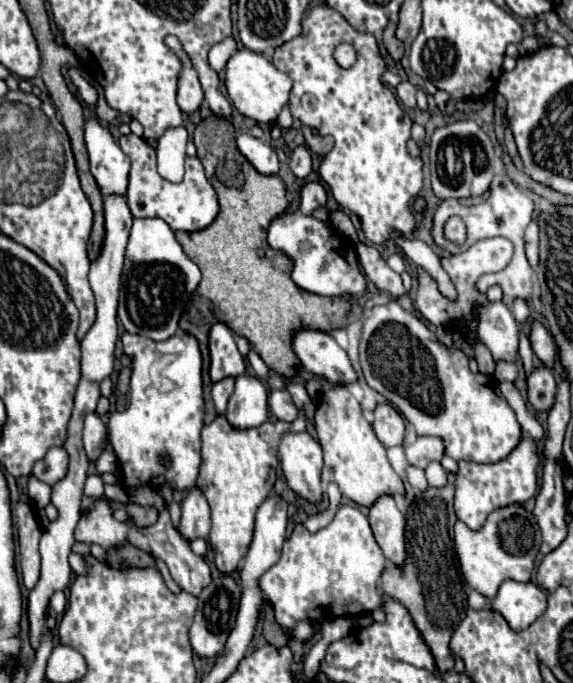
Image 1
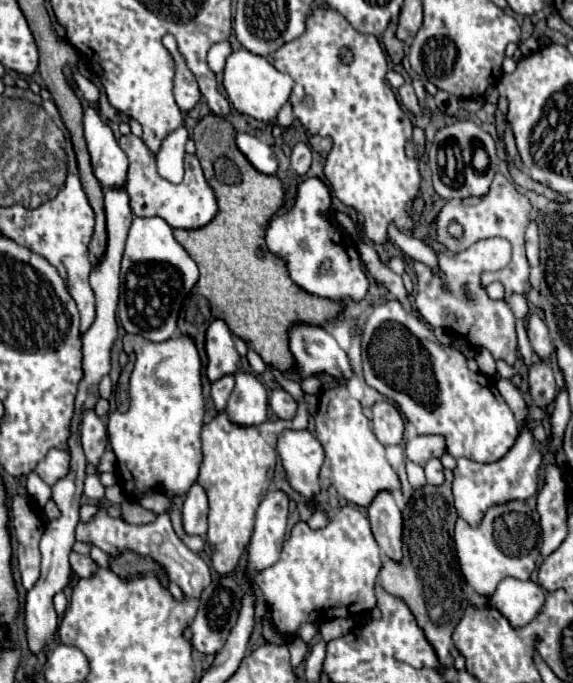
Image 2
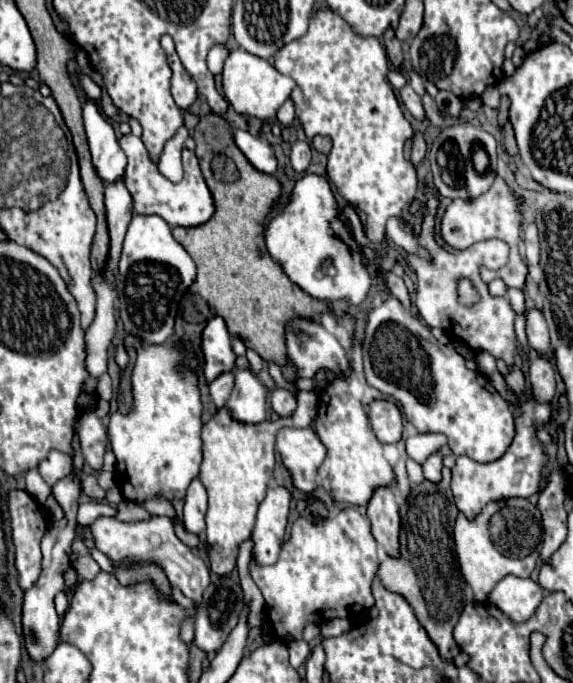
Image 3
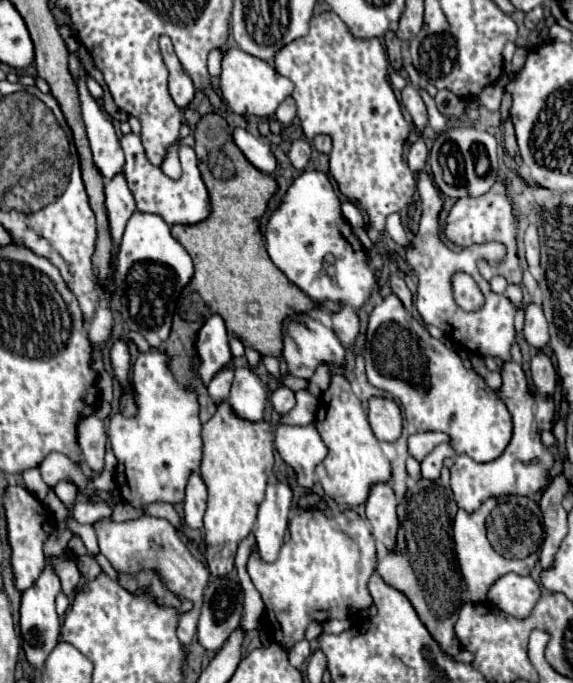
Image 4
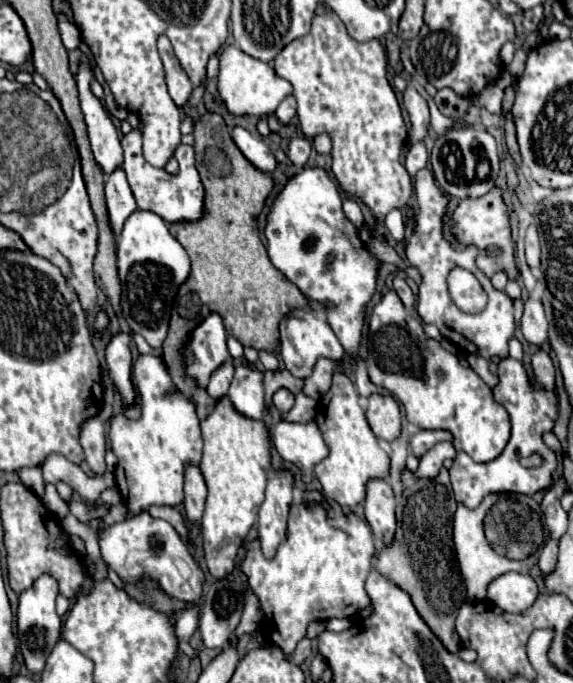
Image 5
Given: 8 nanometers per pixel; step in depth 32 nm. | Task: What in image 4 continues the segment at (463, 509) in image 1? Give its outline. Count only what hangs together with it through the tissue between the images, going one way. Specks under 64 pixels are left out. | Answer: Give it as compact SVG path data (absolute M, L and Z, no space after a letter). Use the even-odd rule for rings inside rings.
M514 360L504 362L500 368L504 384L496 390L498 398L506 404L508 412L512 414L514 422L514 432L508 448L504 454L492 462L478 464L466 454L458 454L454 458L454 466L450 468L450 482L452 482L452 492L454 500L460 508L466 512L474 512L480 508L480 504L488 496L508 496L508 494L518 494L518 496L534 496L536 492L544 490L550 482L550 470L554 466L554 456L552 452L542 444L540 432L542 430L552 430L554 426L554 416L556 416L556 406L552 396L542 396L538 392L532 392L526 382L526 374L522 366ZM538 458L538 464L524 464L526 460Z

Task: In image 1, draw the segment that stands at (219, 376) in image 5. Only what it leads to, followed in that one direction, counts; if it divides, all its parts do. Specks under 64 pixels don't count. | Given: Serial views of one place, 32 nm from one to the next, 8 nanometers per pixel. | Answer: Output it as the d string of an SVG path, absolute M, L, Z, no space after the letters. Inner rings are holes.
M224 378L220 382L214 382L214 386L212 386L212 398L214 398L218 414L226 412L226 404L228 404L228 398L230 398L232 390L234 390L234 378Z

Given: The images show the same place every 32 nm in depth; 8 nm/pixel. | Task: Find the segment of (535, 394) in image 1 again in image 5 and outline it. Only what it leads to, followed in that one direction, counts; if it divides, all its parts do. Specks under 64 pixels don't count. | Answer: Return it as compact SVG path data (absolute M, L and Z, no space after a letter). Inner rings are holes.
M538 348L534 354L532 354L532 368L534 368L534 374L536 374L536 380L548 388L548 390L554 390L554 364L552 364L552 358L546 350Z

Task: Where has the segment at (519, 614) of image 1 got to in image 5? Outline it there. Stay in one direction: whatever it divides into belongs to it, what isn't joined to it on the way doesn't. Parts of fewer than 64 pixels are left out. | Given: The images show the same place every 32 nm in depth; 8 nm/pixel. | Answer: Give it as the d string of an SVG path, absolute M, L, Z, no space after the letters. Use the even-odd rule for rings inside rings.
M506 572L488 584L488 600L506 612L522 612L534 604L538 586L528 574Z

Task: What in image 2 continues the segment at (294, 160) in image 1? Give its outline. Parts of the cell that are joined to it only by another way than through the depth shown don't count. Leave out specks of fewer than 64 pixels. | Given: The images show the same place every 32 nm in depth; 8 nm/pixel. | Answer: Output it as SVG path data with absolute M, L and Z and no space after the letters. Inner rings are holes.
M298 142L294 148L292 148L292 156L290 156L290 166L296 174L304 176L310 168L310 146L304 144L304 142Z

